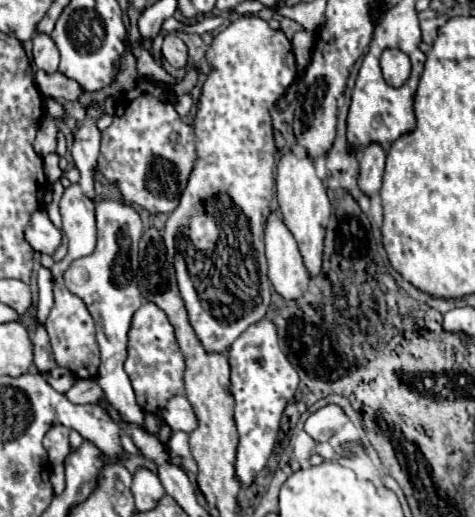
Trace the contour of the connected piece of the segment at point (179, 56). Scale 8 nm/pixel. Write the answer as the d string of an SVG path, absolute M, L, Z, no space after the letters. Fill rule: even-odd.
M170 33L164 38L163 57L173 67L184 67L189 61L188 47L176 33Z

